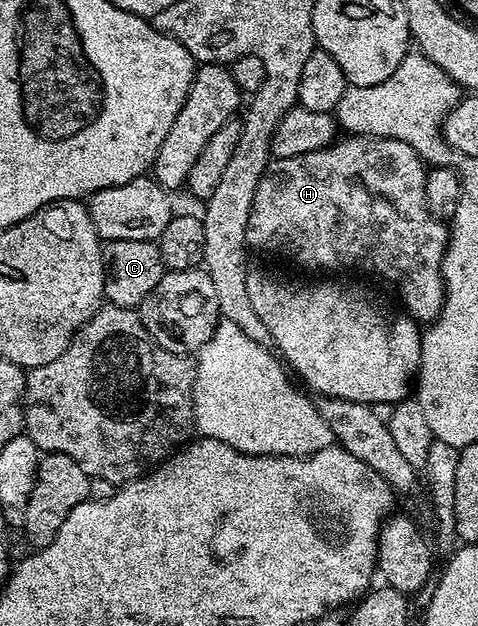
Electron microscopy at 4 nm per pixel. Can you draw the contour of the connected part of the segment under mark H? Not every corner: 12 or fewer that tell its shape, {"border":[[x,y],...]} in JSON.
{"border":[[406,143],[273,160],[247,248],[365,261],[407,316],[444,303],[450,229]]}

